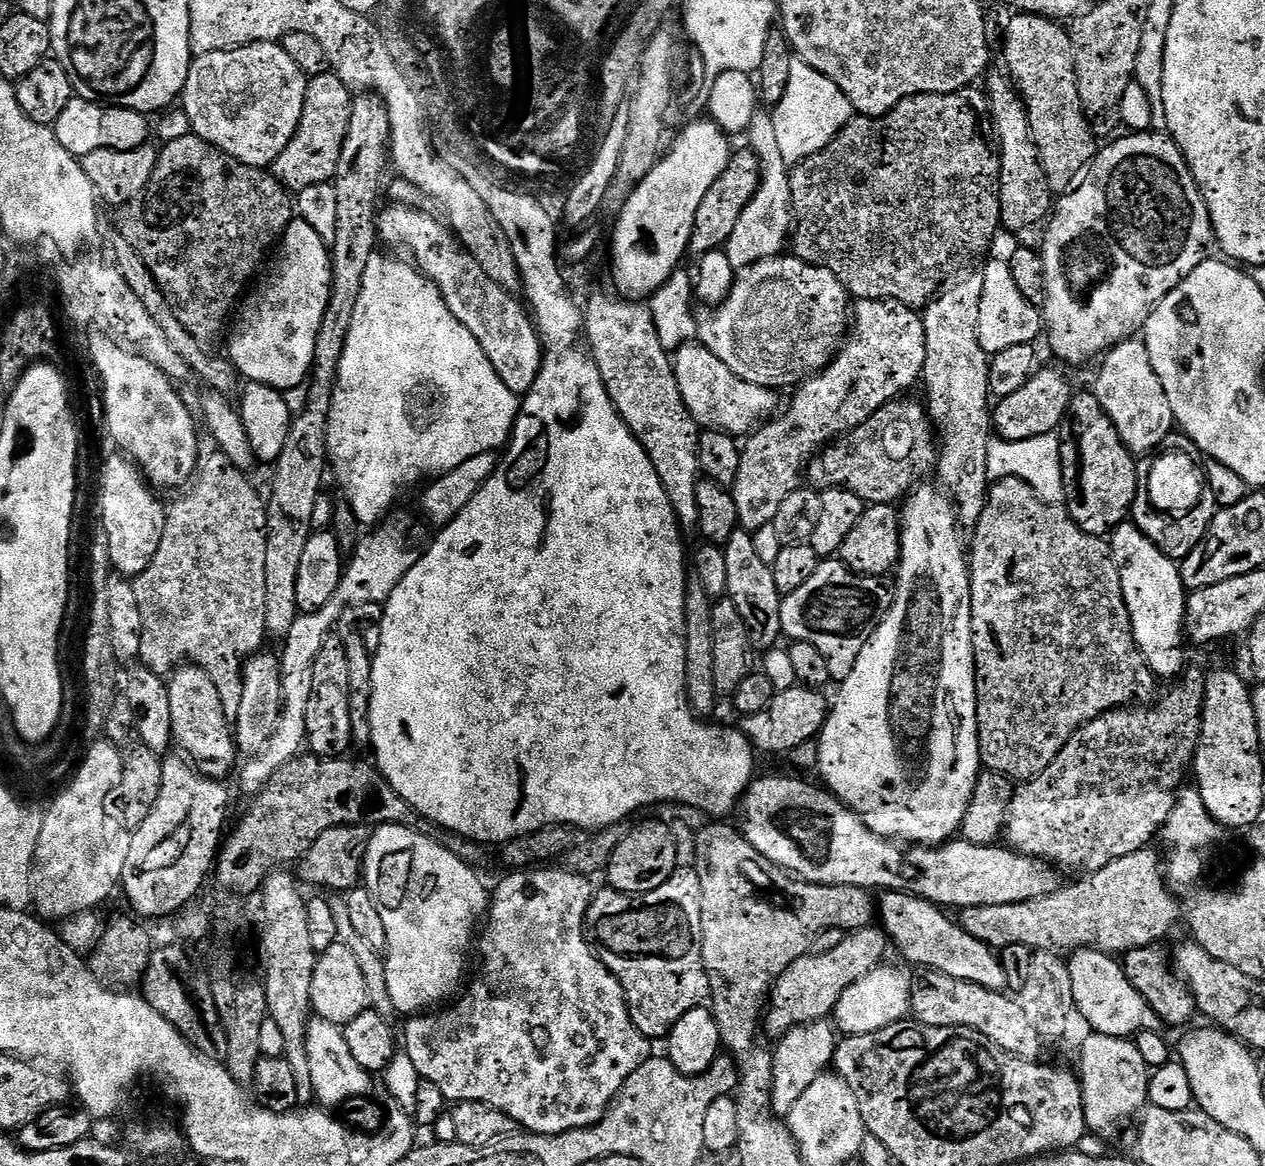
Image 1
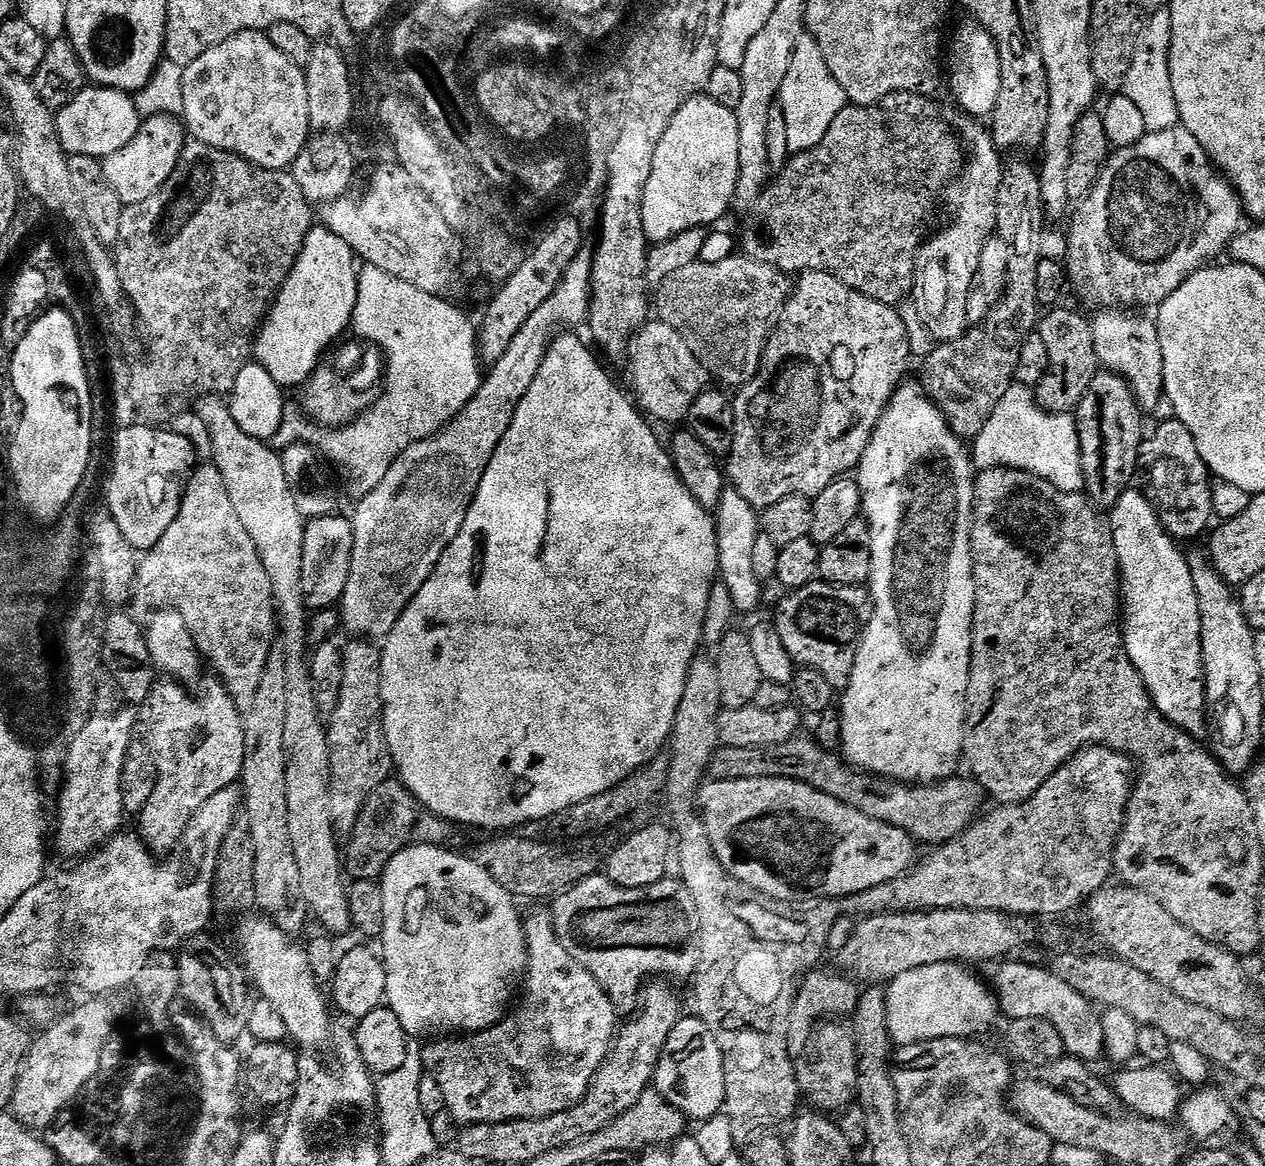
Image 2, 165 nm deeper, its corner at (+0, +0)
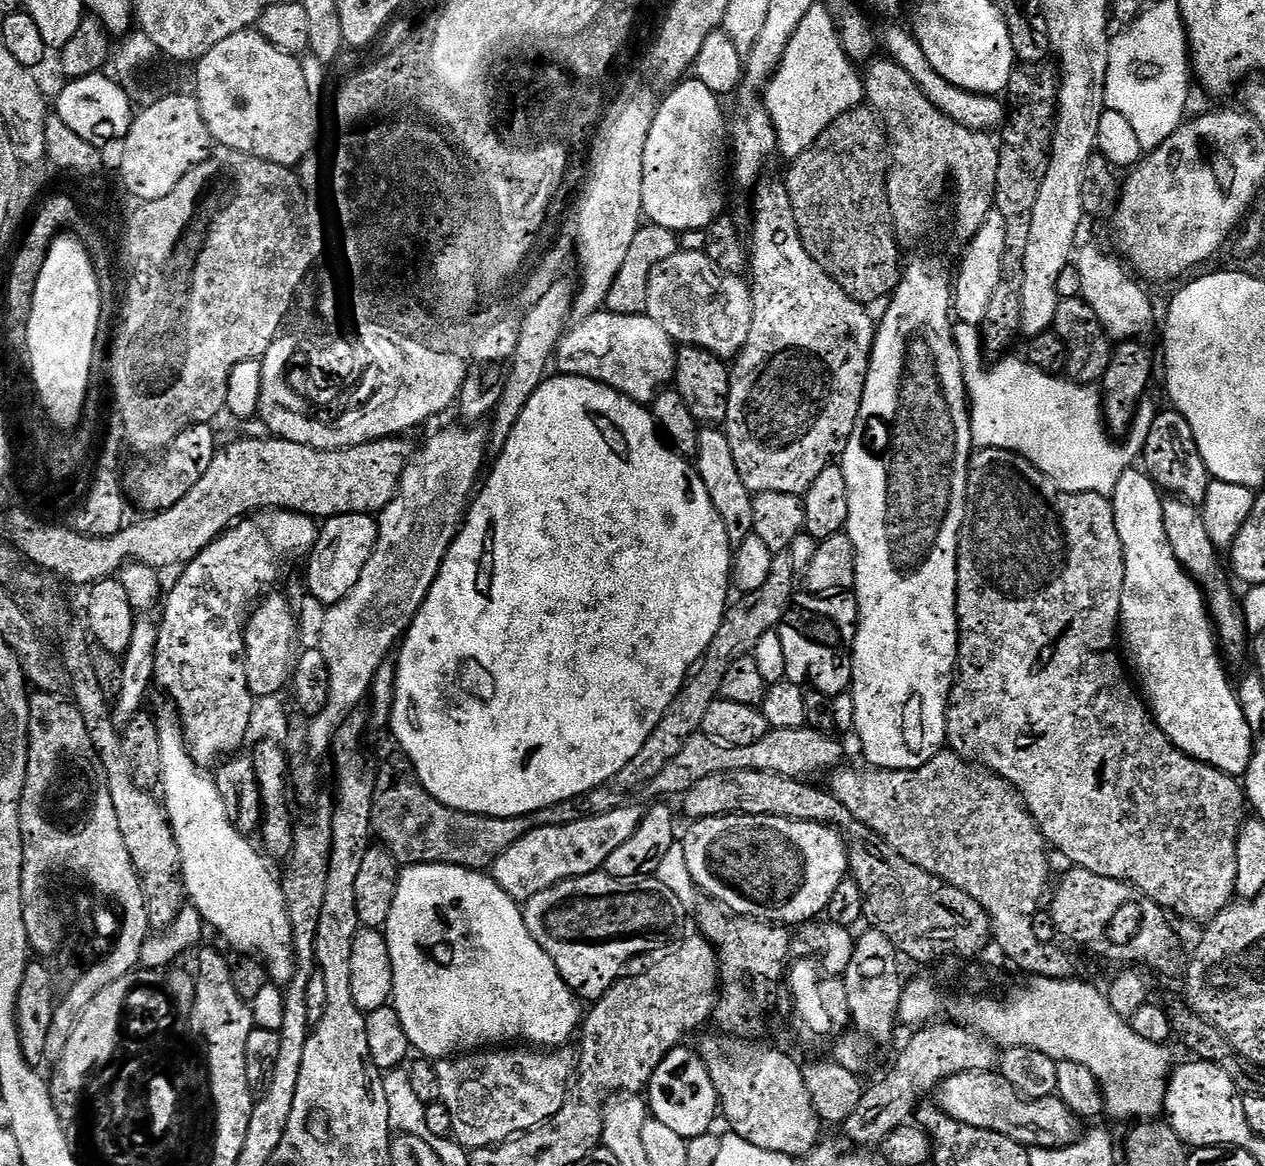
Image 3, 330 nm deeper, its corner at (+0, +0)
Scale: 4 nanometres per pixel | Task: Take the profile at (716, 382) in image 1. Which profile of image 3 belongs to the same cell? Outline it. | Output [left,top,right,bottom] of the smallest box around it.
[554,310,677,405]

